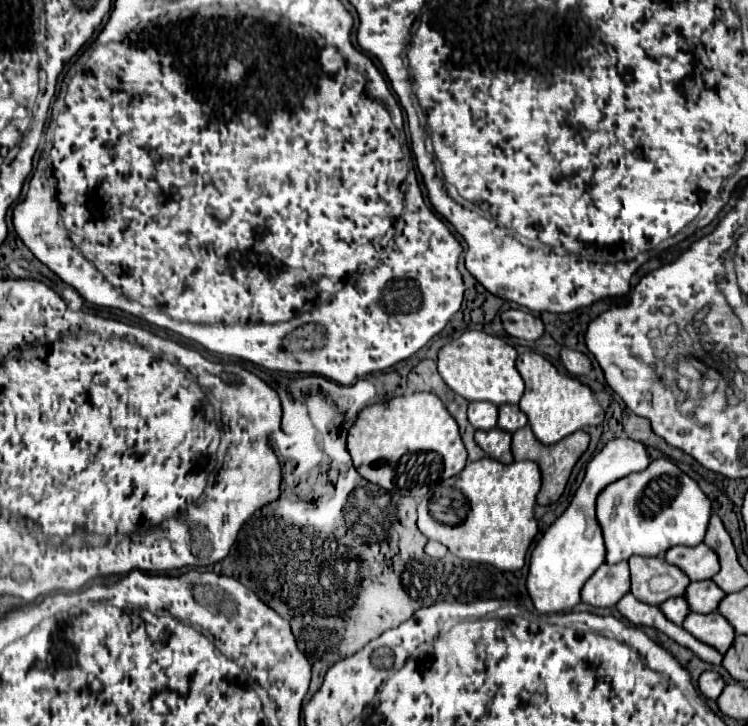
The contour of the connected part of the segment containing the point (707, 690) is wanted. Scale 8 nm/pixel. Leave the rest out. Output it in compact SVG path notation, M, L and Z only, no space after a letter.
M709 670L709 672L703 672L701 674L701 678L699 678L699 690L701 690L701 694L705 698L717 700L721 696L723 688L725 688L725 682L723 682L723 678L721 678L719 672Z

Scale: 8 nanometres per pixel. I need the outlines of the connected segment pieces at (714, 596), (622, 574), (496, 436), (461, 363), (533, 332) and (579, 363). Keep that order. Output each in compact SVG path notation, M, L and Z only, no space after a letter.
M703 580L691 582L685 592L685 598L691 606L691 612L711 614L717 610L717 604L721 604L725 594L721 592L721 588L717 588L717 584L713 584L713 580Z
M627 560L617 564L601 564L597 572L587 580L581 592L581 600L597 606L611 608L631 590L631 574Z
M493 428L493 430L477 430L475 432L475 442L487 452L489 458L495 458L497 462L503 464L511 464L513 456L511 456L511 434L501 430L501 428Z
M469 330L455 342L445 344L437 356L437 368L445 384L461 394L469 402L491 402L501 404L519 404L523 396L523 378L515 368L517 350L502 338L489 336L479 330Z
M507 310L503 312L501 320L503 326L507 330L509 336L519 338L519 340L527 340L527 342L535 342L545 334L545 326L543 320L531 312L523 312L523 310Z
M563 348L561 350L561 362L565 364L567 372L573 374L573 376L585 376L585 374L593 372L593 364L591 364L589 356L585 356L581 352L575 352L575 350Z

